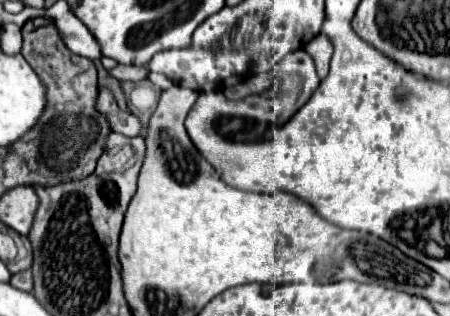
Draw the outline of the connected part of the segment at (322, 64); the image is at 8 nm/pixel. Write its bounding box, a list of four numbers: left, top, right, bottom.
[304,36,334,78]

